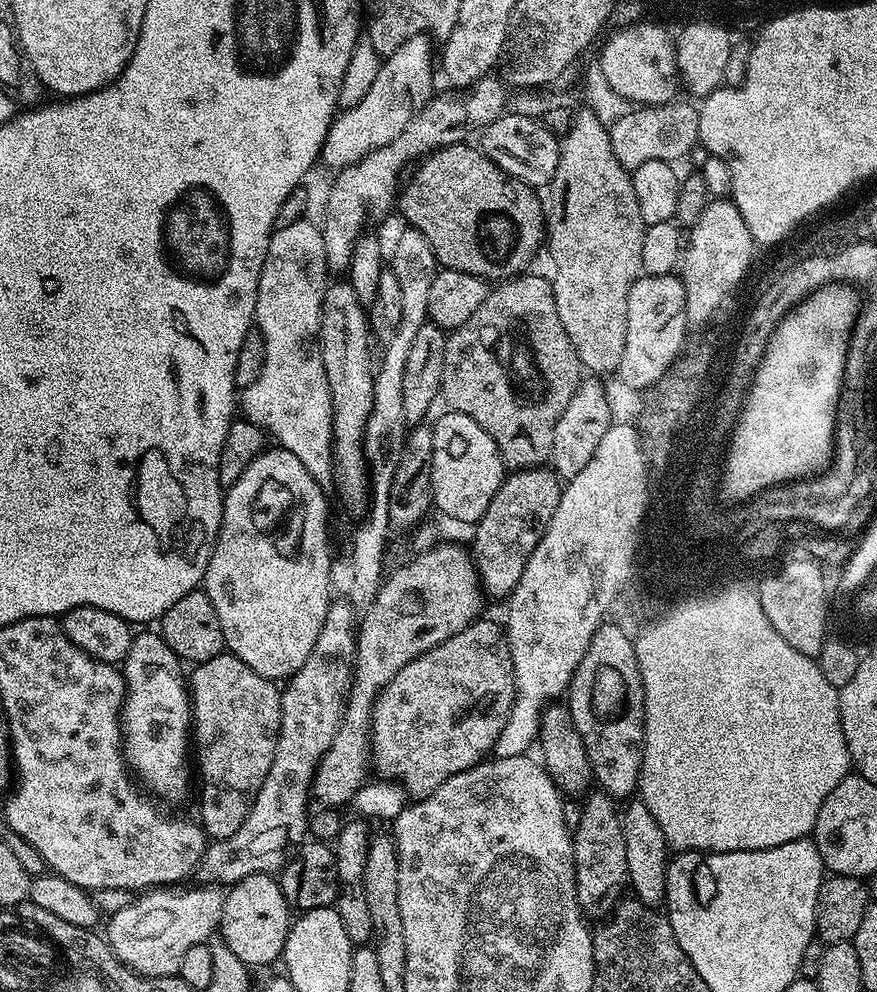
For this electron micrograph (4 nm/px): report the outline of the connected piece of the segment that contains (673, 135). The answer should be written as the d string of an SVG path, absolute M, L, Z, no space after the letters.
M653 104L651 106L636 106L625 116L617 118L608 128L610 144L618 162L626 169L642 166L647 160L667 160L669 162L683 161L691 148L700 138L698 134L698 118L700 113L697 105L680 104Z

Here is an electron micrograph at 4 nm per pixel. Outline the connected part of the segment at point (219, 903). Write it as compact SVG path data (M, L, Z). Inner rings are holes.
M161 886L155 890L145 891L143 894L137 895L130 906L126 906L122 910L111 913L107 917L108 932L106 931L106 939L108 945L112 948L112 952L121 962L131 968L140 976L174 976L179 973L182 966L182 957L186 954L186 950L190 950L190 946L198 946L205 943L209 939L208 935L215 933L220 927L220 915L222 914L222 906L224 905L225 893L216 886L195 886L196 888L188 888L185 892L176 892L180 890L173 890L168 886Z

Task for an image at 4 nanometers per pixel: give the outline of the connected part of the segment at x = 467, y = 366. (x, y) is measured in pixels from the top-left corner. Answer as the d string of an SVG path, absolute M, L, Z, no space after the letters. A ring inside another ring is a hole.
M521 274L497 283L486 302L462 326L451 329L444 342L440 396L451 411L474 418L494 438L508 470L539 468L549 459L554 428L582 381L582 365L558 318L554 290L544 276L532 275Z

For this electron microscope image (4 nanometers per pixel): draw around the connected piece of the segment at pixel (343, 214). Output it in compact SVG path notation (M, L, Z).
M494 77L480 79L464 93L435 95L406 124L406 130L394 138L394 142L371 151L365 158L335 175L331 181L330 199L324 211L324 219L320 222L326 262L333 273L340 274L347 269L357 238L365 229L363 226L369 212L384 210L391 202L393 205L400 189L398 180L408 162L415 163L446 145L461 143L467 137L465 134L470 122L478 122L483 126L505 113L507 87L499 77Z

